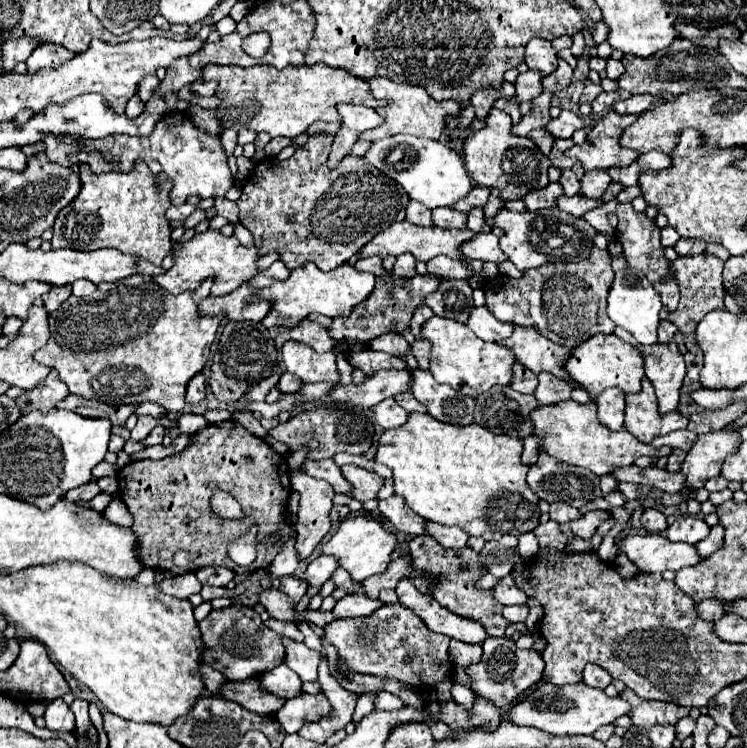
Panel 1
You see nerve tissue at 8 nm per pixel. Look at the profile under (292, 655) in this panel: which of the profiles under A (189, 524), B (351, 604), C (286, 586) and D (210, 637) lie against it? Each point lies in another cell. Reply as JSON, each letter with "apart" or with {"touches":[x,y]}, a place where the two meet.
{"A":"apart","B":"apart","C":"apart","D":{"touches":[282,648]}}

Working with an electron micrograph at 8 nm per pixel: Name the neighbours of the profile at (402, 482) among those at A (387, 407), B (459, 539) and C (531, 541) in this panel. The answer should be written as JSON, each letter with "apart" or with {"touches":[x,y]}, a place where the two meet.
{"A":{"touches":[399,426]},"B":{"touches":[452,525]},"C":{"touches":[524,532]}}

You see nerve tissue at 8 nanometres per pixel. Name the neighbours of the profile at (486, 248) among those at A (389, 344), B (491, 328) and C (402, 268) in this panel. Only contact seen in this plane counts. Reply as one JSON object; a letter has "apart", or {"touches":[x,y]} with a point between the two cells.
{"A":"apart","B":"apart","C":"apart"}

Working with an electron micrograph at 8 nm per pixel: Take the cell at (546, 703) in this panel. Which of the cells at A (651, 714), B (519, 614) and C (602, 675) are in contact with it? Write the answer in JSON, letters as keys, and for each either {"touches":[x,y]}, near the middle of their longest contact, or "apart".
{"A":{"touches":[627,702]},"B":"apart","C":{"touches":[592,686]}}

